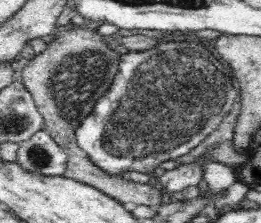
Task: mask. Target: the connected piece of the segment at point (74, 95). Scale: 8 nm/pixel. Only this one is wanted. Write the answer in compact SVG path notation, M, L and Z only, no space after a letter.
M77 16L75 22L79 23L78 29L74 29L69 23L56 27L54 31L56 37L48 43L48 49L54 51L44 51L36 55L30 61L30 65L22 69L23 84L35 98L35 104L43 114L45 130L67 153L67 168L63 176L95 187L120 203L132 202L157 207L162 202L162 192L156 184L138 184L125 178L113 180L100 171L100 168L94 166L88 159L87 153L78 145L75 131L95 110L96 101L111 87L123 57L122 53L110 49L110 45L104 41L104 36L96 32L96 27L107 21Z

